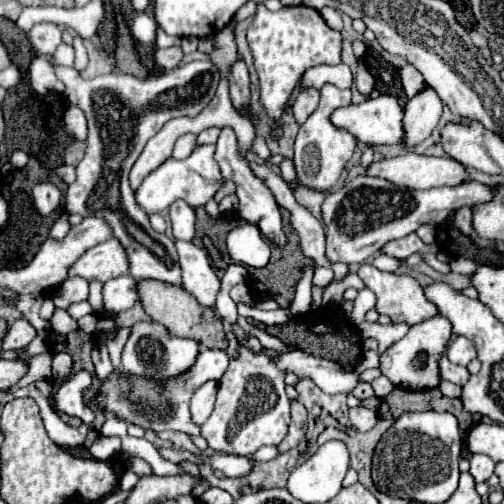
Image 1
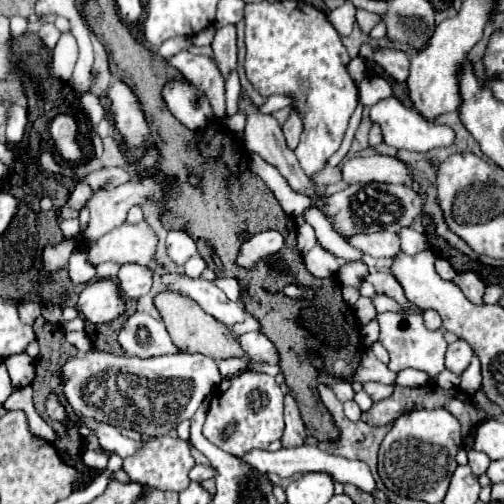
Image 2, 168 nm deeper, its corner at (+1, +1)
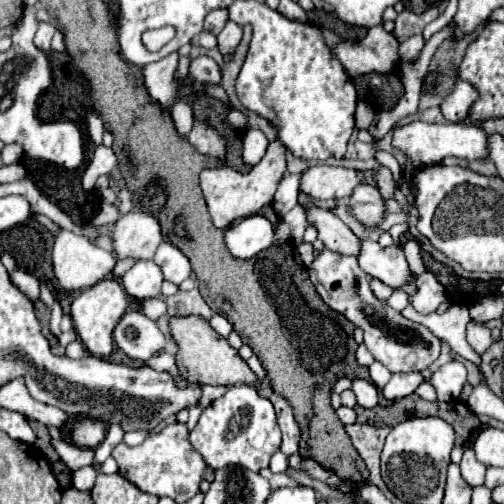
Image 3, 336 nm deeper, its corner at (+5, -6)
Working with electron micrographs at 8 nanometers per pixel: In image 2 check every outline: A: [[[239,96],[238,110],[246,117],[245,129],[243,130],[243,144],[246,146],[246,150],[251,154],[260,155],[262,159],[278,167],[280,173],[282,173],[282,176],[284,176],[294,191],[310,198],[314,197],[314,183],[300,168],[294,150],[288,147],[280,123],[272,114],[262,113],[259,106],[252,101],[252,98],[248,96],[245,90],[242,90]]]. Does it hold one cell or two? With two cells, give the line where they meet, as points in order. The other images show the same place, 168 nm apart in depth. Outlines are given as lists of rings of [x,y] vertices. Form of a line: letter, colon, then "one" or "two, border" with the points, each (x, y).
A: one

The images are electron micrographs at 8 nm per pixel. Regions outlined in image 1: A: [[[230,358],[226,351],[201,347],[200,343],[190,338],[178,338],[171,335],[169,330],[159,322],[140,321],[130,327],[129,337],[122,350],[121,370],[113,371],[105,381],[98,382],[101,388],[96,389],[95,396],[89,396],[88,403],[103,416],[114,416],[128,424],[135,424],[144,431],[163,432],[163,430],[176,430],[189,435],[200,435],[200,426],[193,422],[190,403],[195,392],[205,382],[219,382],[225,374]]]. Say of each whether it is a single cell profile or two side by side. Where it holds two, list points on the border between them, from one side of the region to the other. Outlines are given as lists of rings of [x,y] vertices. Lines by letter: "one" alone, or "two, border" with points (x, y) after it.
A: two, border (200, 346), (193, 364), (177, 376), (158, 380), (121, 370)

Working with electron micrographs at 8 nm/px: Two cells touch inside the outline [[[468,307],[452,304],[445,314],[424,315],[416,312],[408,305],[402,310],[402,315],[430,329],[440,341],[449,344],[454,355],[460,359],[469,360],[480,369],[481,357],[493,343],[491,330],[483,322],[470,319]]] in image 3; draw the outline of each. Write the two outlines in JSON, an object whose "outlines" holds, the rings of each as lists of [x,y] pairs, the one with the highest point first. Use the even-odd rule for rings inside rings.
{"outlines":[[[[452,304],[445,314],[433,312],[424,315],[408,305],[401,313],[409,320],[430,329],[440,341],[449,344],[454,355],[458,355],[460,359],[469,360],[480,369],[481,357],[471,348],[466,339],[466,326],[470,320],[468,311],[466,306]]],[[[470,319],[466,326],[467,342],[479,355],[486,352],[494,340],[492,339],[491,330],[482,323],[478,320]]]]}

